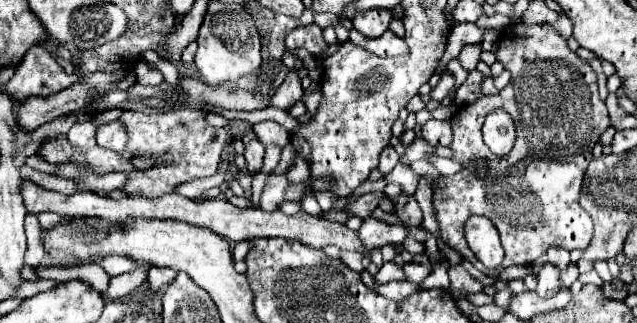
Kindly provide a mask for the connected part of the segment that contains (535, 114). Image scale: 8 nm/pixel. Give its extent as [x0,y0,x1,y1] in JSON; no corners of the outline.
[424,25,612,269]

